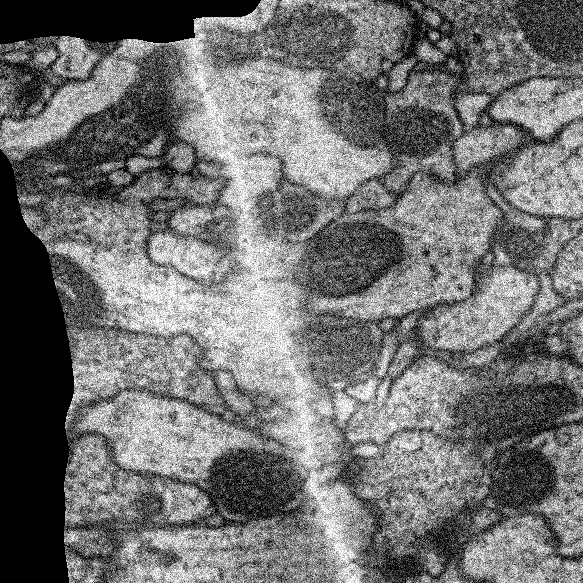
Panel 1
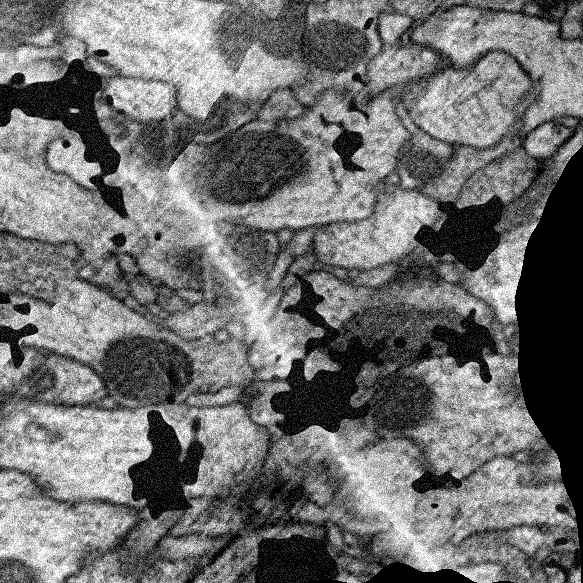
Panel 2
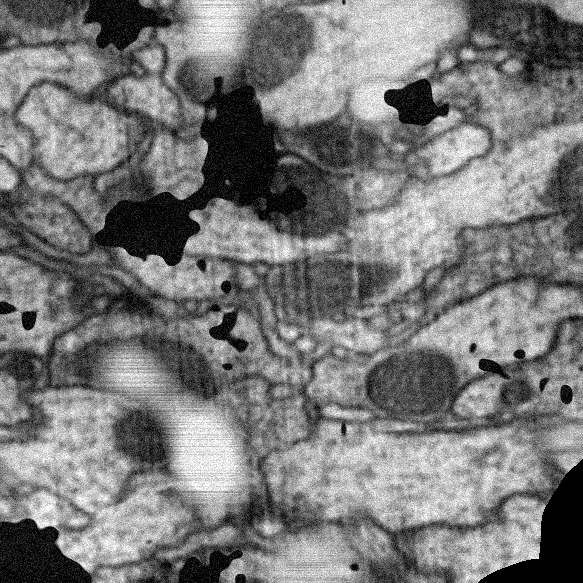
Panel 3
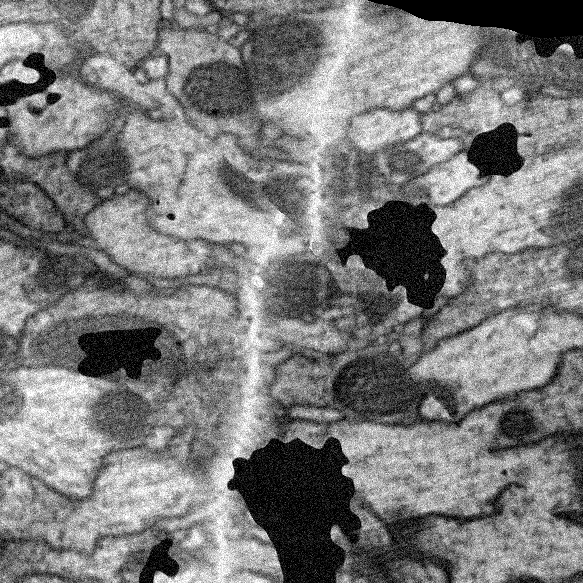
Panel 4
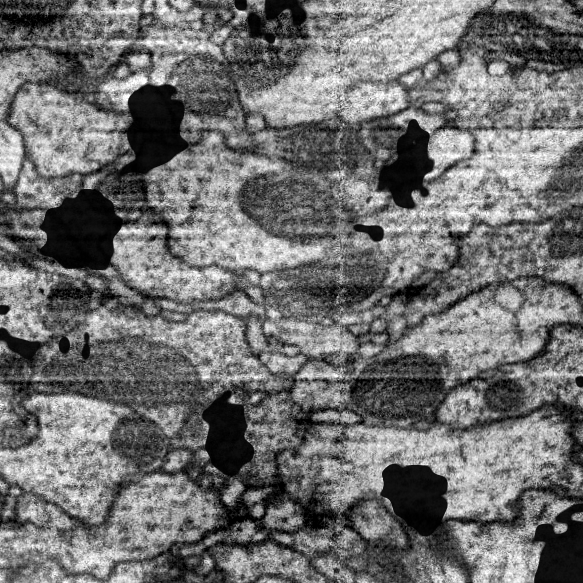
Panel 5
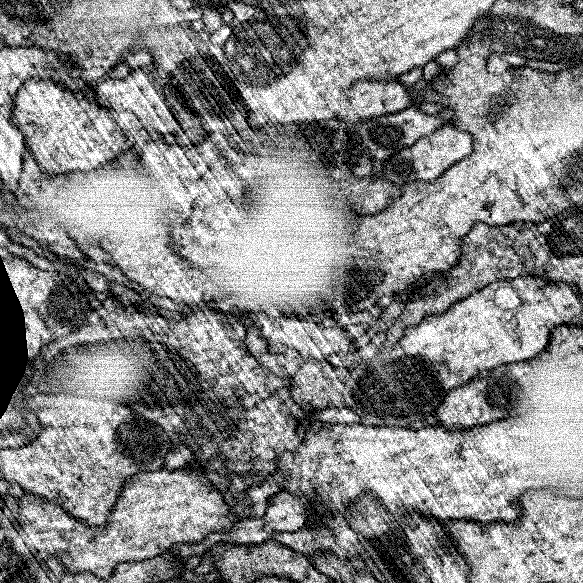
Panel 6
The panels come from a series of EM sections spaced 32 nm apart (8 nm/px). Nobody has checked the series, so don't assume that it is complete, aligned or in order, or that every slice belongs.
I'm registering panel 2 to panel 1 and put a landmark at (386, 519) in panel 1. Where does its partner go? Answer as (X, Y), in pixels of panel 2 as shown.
(279, 447)

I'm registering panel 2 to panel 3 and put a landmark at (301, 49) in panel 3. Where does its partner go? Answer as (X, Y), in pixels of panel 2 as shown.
(221, 46)

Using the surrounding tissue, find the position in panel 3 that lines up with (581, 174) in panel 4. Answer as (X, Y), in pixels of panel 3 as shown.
(581, 143)

